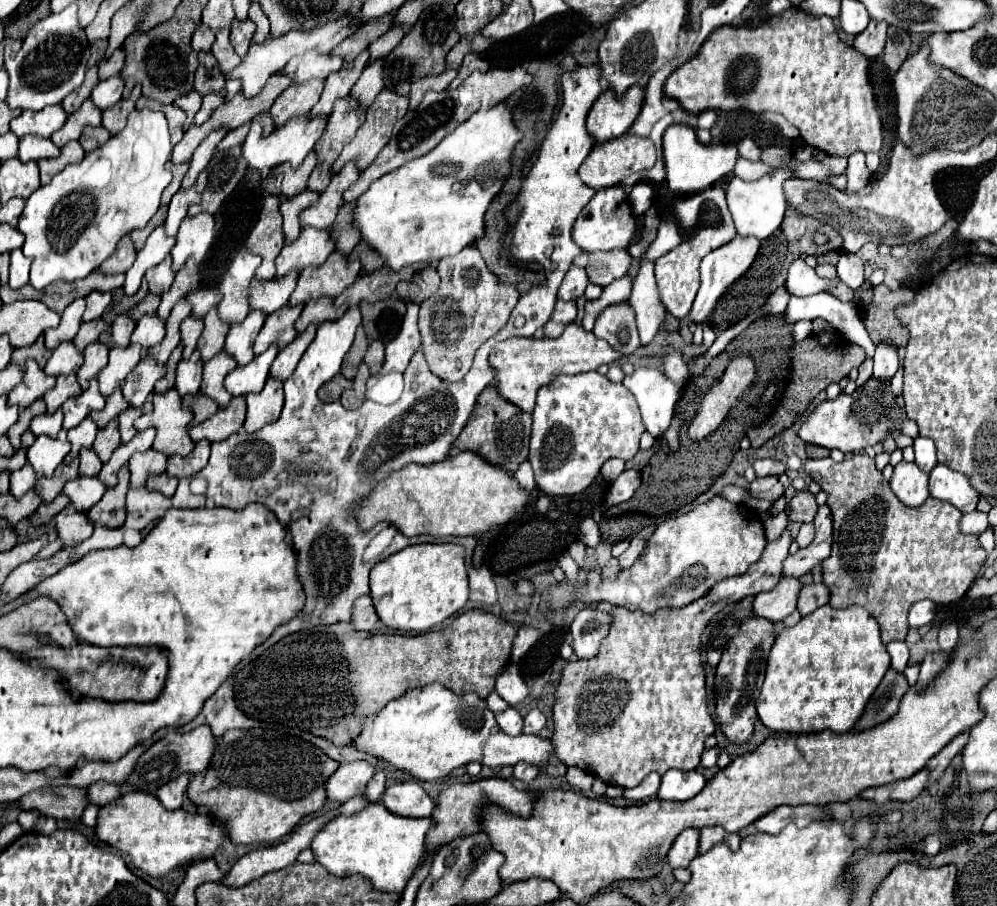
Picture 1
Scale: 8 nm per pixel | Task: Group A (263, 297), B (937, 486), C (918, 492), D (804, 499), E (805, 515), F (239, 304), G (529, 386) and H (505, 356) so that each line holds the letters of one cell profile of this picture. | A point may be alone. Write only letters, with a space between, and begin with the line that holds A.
A
B
C
D E
F
G H

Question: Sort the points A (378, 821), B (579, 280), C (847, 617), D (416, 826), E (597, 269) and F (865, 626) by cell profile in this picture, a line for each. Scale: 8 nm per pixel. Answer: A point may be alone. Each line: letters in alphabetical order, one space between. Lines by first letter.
A D
B
C F
E

